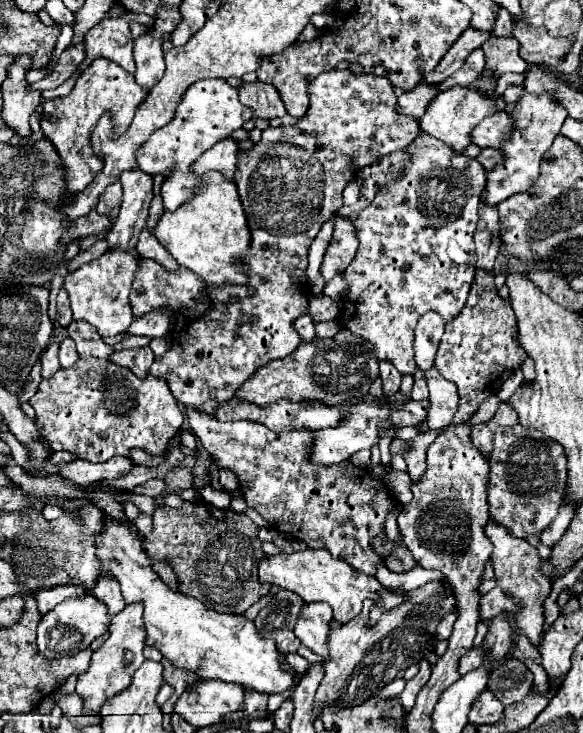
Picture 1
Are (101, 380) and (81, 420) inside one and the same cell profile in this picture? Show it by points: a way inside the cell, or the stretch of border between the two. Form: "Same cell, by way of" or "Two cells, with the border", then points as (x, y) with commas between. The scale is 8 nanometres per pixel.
Same cell, by way of (83, 388)

